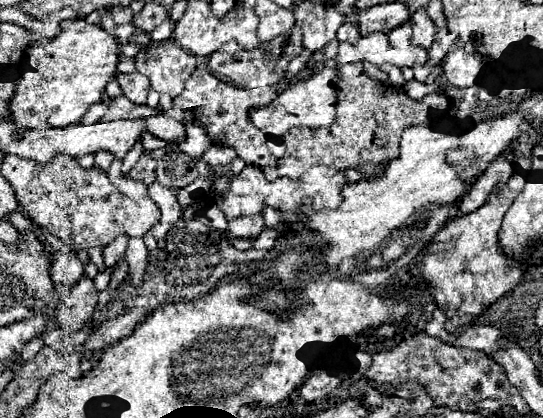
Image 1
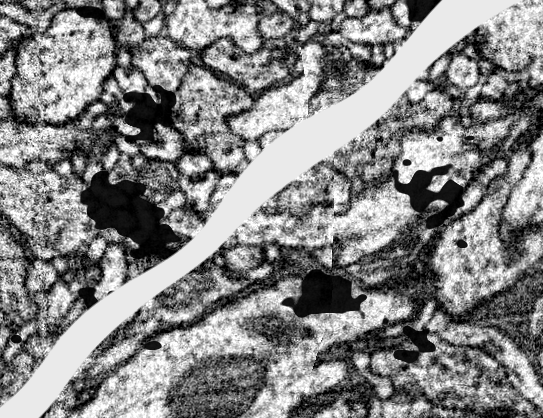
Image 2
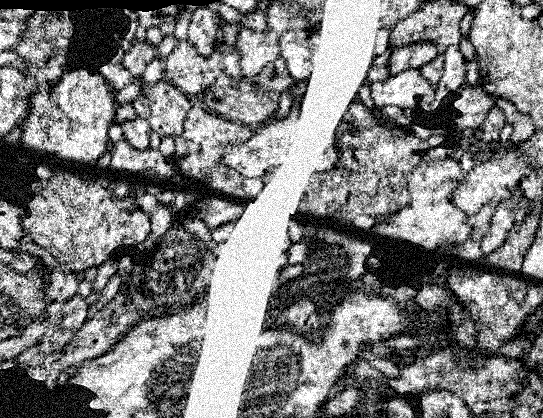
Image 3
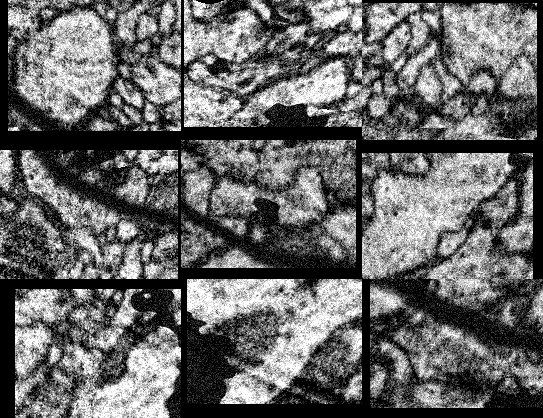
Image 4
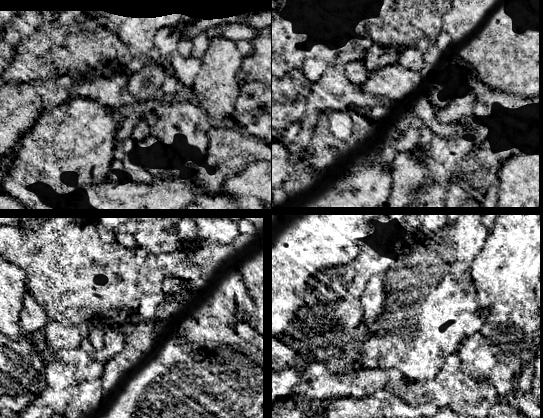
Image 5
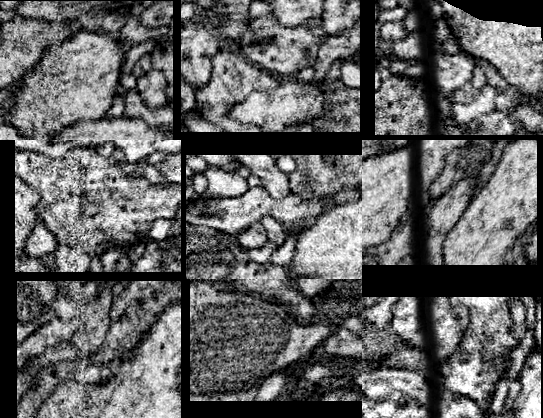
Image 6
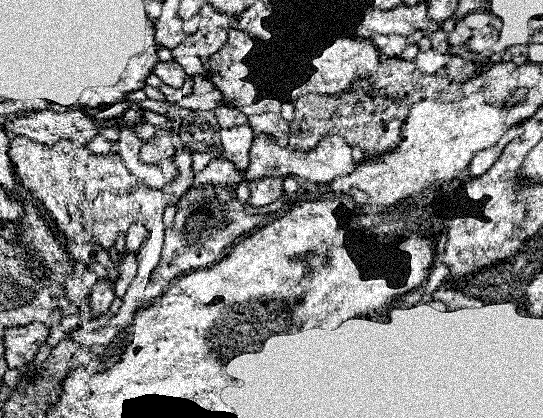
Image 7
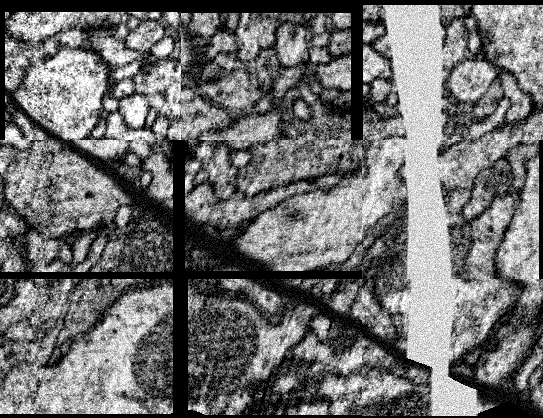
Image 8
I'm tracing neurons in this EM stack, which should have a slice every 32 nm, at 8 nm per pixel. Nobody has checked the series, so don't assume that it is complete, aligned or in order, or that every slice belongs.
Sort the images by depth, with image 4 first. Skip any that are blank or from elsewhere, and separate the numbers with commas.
4, 7, 2, 1, 3, 8, 6, 5

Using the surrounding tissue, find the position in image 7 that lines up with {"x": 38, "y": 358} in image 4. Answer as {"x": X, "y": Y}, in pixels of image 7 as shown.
{"x": 30, "y": 352}

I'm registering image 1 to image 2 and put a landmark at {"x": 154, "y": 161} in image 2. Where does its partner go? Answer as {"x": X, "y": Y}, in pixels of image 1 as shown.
{"x": 176, "y": 153}

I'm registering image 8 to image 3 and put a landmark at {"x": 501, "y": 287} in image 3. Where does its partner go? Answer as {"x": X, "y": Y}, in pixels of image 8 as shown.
{"x": 471, "y": 286}

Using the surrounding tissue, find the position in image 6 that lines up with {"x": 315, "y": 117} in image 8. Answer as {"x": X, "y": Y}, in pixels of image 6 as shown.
{"x": 383, "y": 87}

